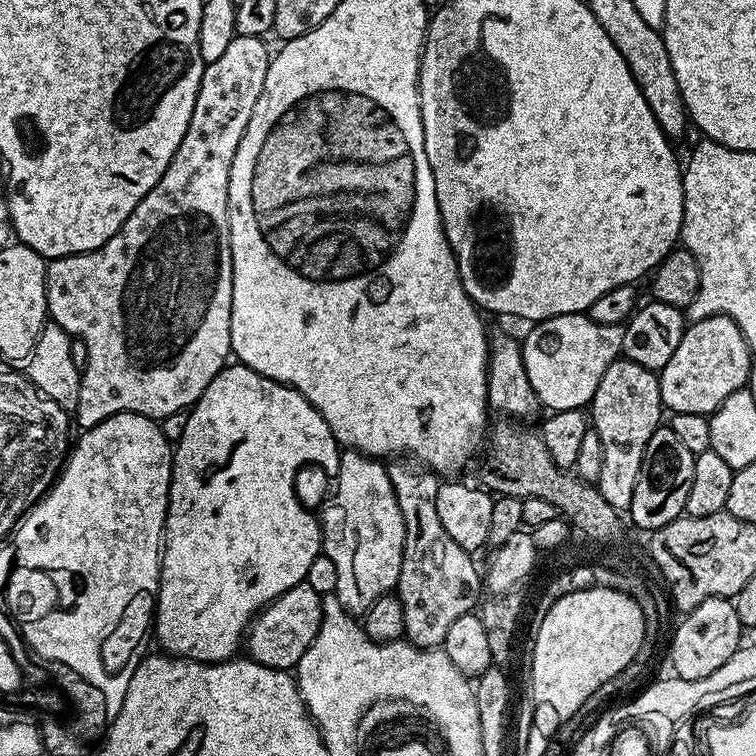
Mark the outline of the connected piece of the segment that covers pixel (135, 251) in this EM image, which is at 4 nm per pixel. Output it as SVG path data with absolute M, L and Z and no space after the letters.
M235 35L230 42L230 46L223 51L220 58L205 63L204 73L202 74L202 82L198 90L198 98L194 102L194 114L190 114L190 126L186 126L186 134L182 138L182 142L178 146L178 150L174 154L174 158L170 162L170 166L162 174L162 178L154 186L154 190L150 190L150 194L146 194L146 198L142 198L142 202L138 202L138 206L130 214L130 218L126 218L126 222L122 222L120 229L112 235L105 244L98 250L90 250L82 254L74 254L73 256L59 256L56 260L48 260L46 267L48 269L48 281L46 282L46 298L48 299L48 315L51 323L62 326L62 330L66 330L69 336L80 340L84 343L84 352L88 355L88 361L83 361L82 371L80 373L80 389L78 390L78 406L74 409L74 420L81 425L81 429L87 430L93 428L98 422L102 422L106 418L110 418L119 412L137 412L139 416L148 416L150 419L163 422L170 414L175 412L182 412L191 409L192 405L196 403L196 399L206 390L206 386L210 386L210 382L221 372L223 368L229 363L230 353L232 351L232 343L230 342L230 314L232 313L232 251L230 250L230 222L228 221L228 194L234 184L234 165L237 163L238 155L236 151L240 148L240 143L245 143L246 133L249 131L252 123L253 116L257 115L258 105L261 103L262 97L266 92L266 85L270 80L270 57L266 52L266 46L263 44L261 37L258 36L237 36Z

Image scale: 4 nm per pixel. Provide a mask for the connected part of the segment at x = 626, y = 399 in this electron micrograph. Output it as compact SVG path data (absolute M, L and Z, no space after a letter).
M621 358L602 374L602 382L598 382L598 390L590 405L590 424L602 442L602 474L598 487L610 506L631 509L646 446L662 424L660 412L660 378L657 373L646 366L638 366L638 362Z

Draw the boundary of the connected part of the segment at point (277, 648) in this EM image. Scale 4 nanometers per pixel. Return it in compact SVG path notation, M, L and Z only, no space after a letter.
M308 583L299 584L277 600L271 600L256 614L246 633L246 652L254 662L270 668L295 669L296 663L306 654L310 642L318 638L324 614L324 596Z

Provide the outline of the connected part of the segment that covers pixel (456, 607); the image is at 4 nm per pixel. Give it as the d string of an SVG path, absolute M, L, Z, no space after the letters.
M396 458L391 463L387 465L388 477L396 491L404 523L402 570L395 587L406 613L404 635L408 643L419 648L440 648L454 618L467 616L477 607L481 599L482 572L476 569L472 561L475 559L469 552L446 534L438 518L434 498L442 483L441 477L411 458Z

